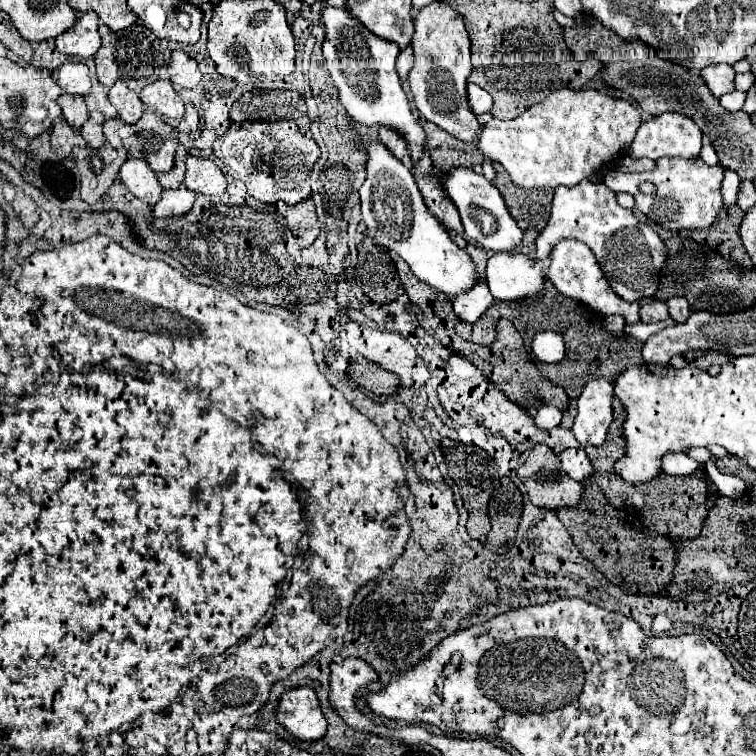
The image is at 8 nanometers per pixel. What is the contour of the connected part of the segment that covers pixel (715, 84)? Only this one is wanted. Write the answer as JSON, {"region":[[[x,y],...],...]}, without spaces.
{"region":[[[719,63],[719,65],[709,65],[701,71],[701,79],[705,81],[705,85],[711,89],[711,93],[715,97],[721,97],[725,93],[735,91],[735,71],[731,65],[727,63]]]}

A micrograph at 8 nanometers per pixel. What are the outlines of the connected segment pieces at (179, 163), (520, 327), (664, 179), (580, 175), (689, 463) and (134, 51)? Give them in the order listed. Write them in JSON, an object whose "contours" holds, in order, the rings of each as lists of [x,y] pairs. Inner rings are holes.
{"contours":[[[[179,145],[173,169],[169,173],[157,173],[157,179],[159,179],[159,183],[161,183],[163,189],[179,189],[183,185],[185,159],[187,159],[187,149],[183,145]]],[[[547,281],[547,291],[541,293],[541,297],[527,297],[527,305],[513,305],[507,301],[493,301],[493,305],[477,319],[477,333],[485,333],[485,329],[491,329],[495,325],[495,317],[509,317],[515,323],[515,329],[521,333],[525,349],[531,357],[531,361],[535,363],[535,367],[543,373],[543,377],[547,377],[551,383],[561,385],[571,399],[571,405],[577,403],[577,397],[581,395],[581,389],[587,385],[589,379],[593,379],[593,375],[585,373],[585,367],[589,361],[599,359],[601,367],[599,367],[599,377],[605,377],[609,381],[617,379],[617,375],[629,367],[639,367],[645,363],[643,355],[641,355],[641,347],[643,341],[627,335],[627,333],[619,333],[619,335],[611,335],[607,331],[603,331],[603,317],[599,317],[595,311],[589,311],[589,307],[585,307],[579,301],[573,301],[565,295],[561,295],[559,291],[555,291],[555,287],[551,287],[551,283]],[[539,331],[555,331],[563,337],[565,341],[565,357],[559,363],[543,363],[539,359],[535,359],[533,351],[531,351],[531,341],[535,337],[535,333]]],[[[665,157],[657,161],[657,167],[649,173],[623,173],[623,171],[609,171],[605,175],[605,185],[615,193],[625,191],[635,197],[635,207],[645,213],[653,223],[665,229],[709,229],[717,219],[723,199],[721,199],[721,181],[725,169],[721,165],[709,167],[699,157],[693,159],[677,159]],[[641,183],[653,183],[655,193],[643,193],[639,187]]],[[[561,87],[511,121],[489,119],[481,127],[481,151],[485,161],[501,163],[517,187],[573,187],[583,179],[615,167],[625,147],[635,139],[639,125],[639,111],[625,99],[597,89],[573,91]]],[[[669,453],[663,459],[663,471],[669,475],[689,475],[693,473],[697,467],[703,467],[703,463],[693,461],[691,457],[687,457],[685,453]]],[[[141,23],[127,27],[125,31],[109,31],[109,27],[101,25],[99,35],[103,39],[101,49],[95,55],[95,71],[97,79],[103,85],[113,85],[115,79],[141,79],[141,71],[155,71],[155,75],[147,75],[147,79],[159,77],[159,63],[163,63],[163,53],[159,47],[159,39]]]]}

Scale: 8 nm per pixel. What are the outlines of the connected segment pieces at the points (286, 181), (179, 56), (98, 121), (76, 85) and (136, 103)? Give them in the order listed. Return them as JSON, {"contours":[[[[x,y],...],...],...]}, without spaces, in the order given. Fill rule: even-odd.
{"contours":[[[[231,123],[225,135],[213,143],[213,149],[223,161],[225,173],[233,179],[241,179],[253,193],[253,199],[273,199],[273,203],[285,201],[291,205],[311,197],[309,173],[315,167],[321,149],[313,135],[303,133],[303,127],[295,123]]],[[[181,49],[173,51],[173,55],[171,55],[169,73],[171,73],[173,85],[177,85],[177,87],[193,87],[201,81],[199,63]]],[[[91,111],[89,113],[89,119],[85,121],[85,125],[81,127],[81,135],[83,139],[87,141],[89,147],[103,147],[105,145],[105,137],[103,137],[103,131],[101,131],[101,125],[103,125],[103,115],[99,111]]],[[[65,63],[53,71],[53,77],[65,93],[87,95],[91,91],[91,77],[85,63]]],[[[117,81],[117,83],[109,89],[109,101],[115,105],[117,115],[119,115],[125,123],[137,123],[137,119],[139,119],[141,113],[145,111],[145,105],[141,103],[139,95],[137,95],[135,91],[131,91],[125,81]]]]}

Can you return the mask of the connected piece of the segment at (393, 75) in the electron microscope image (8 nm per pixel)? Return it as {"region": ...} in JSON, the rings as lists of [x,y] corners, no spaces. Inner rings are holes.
{"region":[[[327,7],[323,13],[325,23],[325,41],[323,41],[323,55],[327,69],[331,73],[331,79],[339,91],[339,101],[345,107],[347,115],[355,119],[361,125],[383,125],[393,129],[409,147],[411,161],[417,165],[425,151],[427,133],[421,127],[421,123],[413,117],[409,99],[401,87],[401,79],[395,69],[395,59],[399,53],[397,43],[389,43],[385,39],[379,39],[377,35],[365,31],[365,27],[351,17],[343,7]],[[335,33],[355,33],[339,43],[335,43]],[[333,37],[333,41],[329,41]]]}

